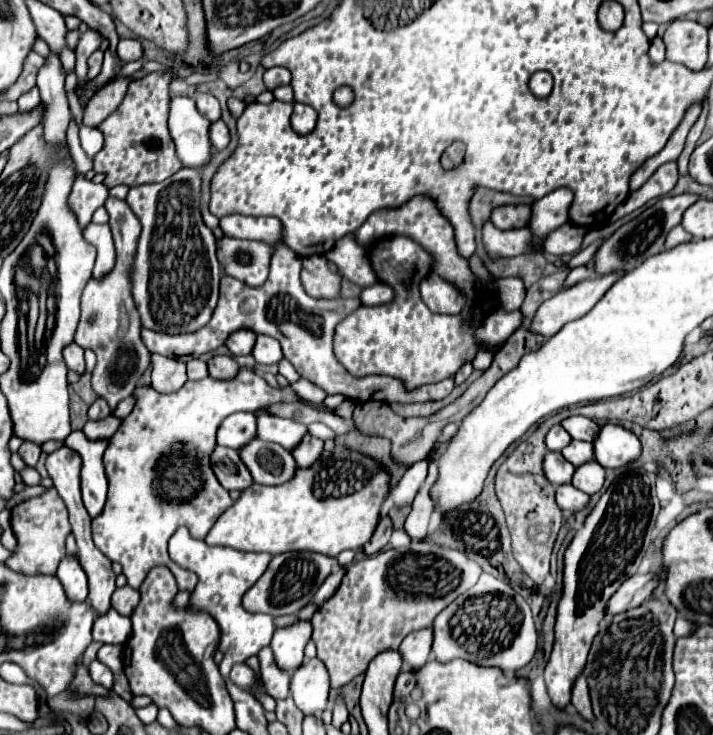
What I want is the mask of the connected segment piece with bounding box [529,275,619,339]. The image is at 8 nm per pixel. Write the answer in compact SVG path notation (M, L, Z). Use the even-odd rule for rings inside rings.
M607 275L607 277L591 277L585 279L569 289L559 291L551 299L547 299L535 313L529 331L535 335L541 335L545 339L553 337L561 331L561 327L569 321L575 321L583 317L593 305L605 295L605 291L617 281L619 275Z

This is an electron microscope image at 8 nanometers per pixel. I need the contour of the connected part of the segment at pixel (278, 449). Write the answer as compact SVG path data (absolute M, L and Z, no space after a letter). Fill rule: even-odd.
M253 439L241 449L241 459L259 485L283 485L297 473L297 463L285 447Z

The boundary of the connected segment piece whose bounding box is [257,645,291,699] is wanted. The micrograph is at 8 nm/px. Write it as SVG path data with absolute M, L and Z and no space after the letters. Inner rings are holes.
M263 647L259 653L257 653L257 659L259 659L259 665L261 665L261 675L265 679L265 687L269 691L269 695L273 699L285 699L289 695L289 671L281 669L275 659L273 659L273 651L271 647Z

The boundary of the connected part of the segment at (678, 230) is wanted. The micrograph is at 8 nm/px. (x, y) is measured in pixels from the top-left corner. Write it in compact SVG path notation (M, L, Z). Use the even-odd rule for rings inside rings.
M677 225L677 227L669 233L669 239L665 241L665 249L673 249L673 247L683 245L683 243L689 243L689 241L693 241L693 237L691 237L687 231L683 231L681 225Z

